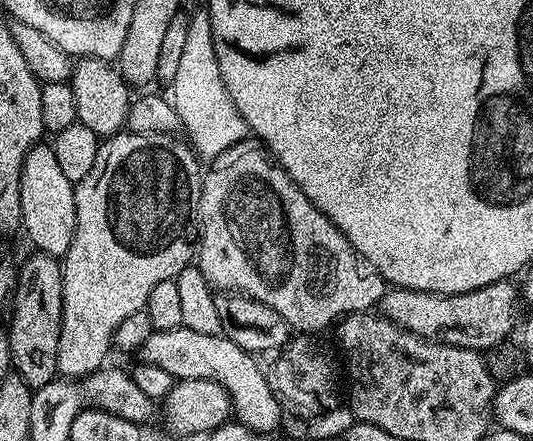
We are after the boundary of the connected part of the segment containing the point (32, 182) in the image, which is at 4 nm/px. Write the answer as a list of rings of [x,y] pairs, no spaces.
[[[39,144],[26,153],[20,176],[20,212],[22,213],[21,229],[26,230],[35,251],[50,254],[61,259],[72,244],[76,232],[76,200],[74,199],[75,183],[64,176],[60,163],[56,161],[53,145]]]

